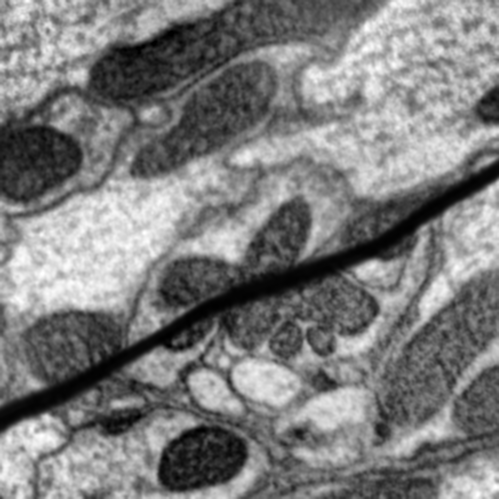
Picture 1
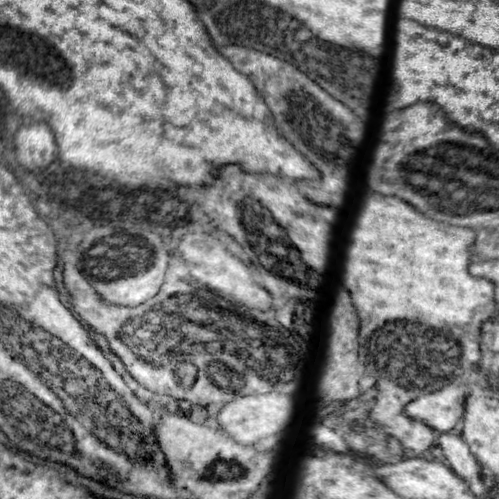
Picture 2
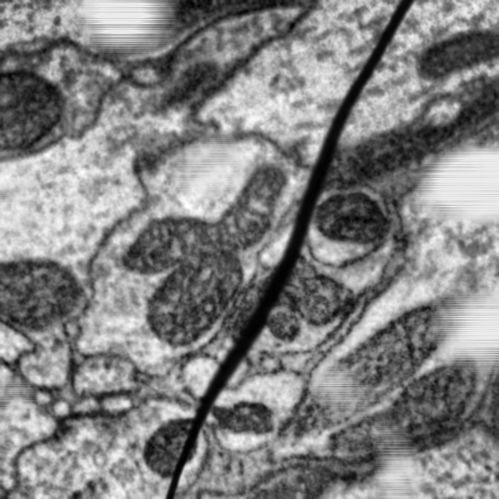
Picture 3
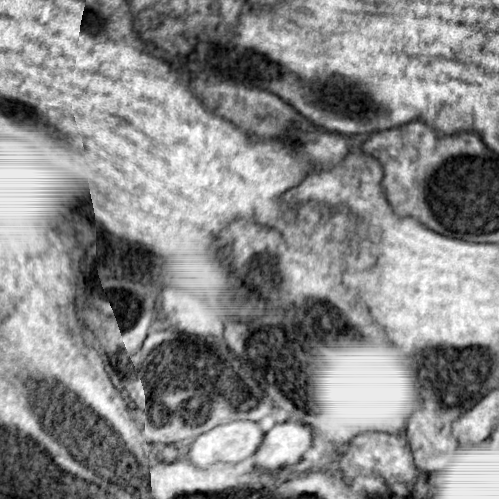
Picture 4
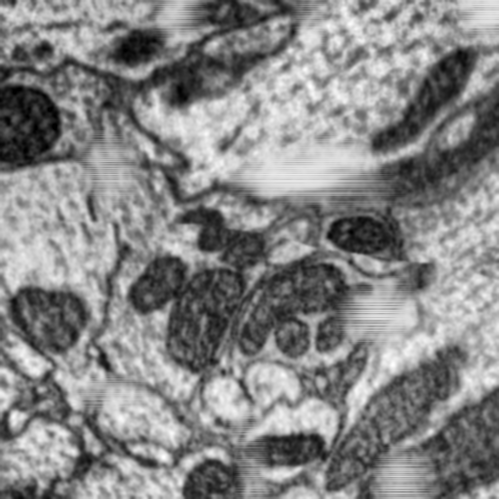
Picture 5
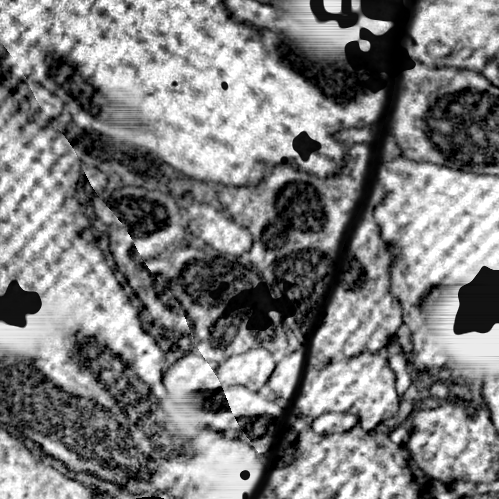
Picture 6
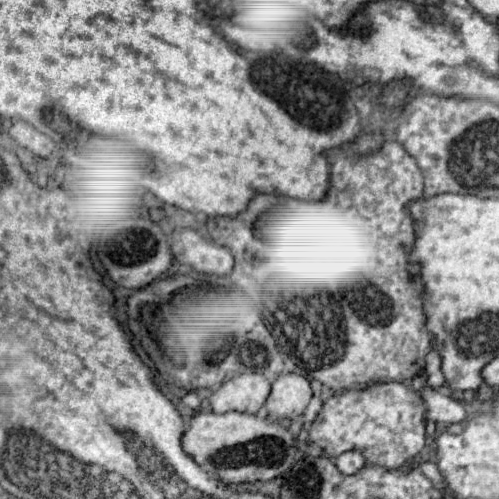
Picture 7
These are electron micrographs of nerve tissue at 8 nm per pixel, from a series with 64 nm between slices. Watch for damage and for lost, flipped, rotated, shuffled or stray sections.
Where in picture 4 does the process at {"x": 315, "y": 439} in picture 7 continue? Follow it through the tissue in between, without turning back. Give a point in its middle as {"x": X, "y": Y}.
{"x": 389, "y": 457}

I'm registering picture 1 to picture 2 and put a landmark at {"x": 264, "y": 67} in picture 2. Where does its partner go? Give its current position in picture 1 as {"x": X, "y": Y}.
{"x": 273, "y": 57}

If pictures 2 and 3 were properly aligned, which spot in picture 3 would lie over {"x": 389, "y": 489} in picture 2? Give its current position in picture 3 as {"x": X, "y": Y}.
{"x": 52, "y": 437}

